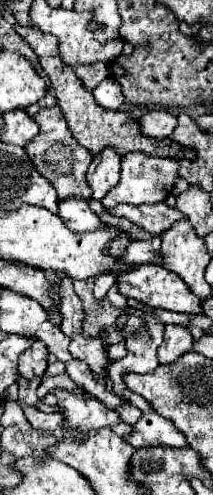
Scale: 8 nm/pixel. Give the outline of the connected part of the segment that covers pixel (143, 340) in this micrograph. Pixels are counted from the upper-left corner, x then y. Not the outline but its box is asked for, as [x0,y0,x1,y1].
[109,313,163,413]

